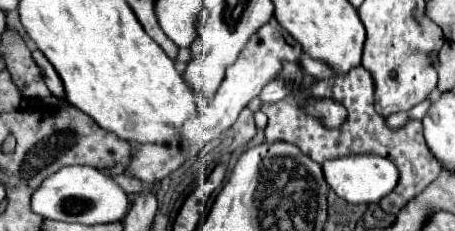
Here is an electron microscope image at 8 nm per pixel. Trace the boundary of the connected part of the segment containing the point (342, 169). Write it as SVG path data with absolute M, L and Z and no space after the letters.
M375 155L339 157L339 159L325 161L321 167L323 167L325 181L329 183L329 187L339 197L343 197L349 203L367 203L367 205L369 203L379 203L399 183L399 171L397 171L397 167L391 161L387 161L383 157L375 157Z

